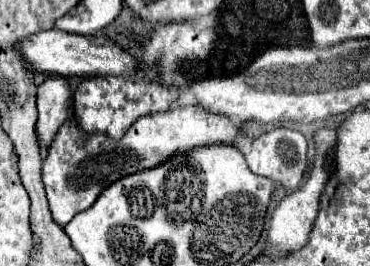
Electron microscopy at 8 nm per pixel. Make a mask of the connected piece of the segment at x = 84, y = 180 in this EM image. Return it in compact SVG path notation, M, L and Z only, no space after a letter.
M192 105L146 115L144 119L138 119L120 141L108 141L100 133L88 137L88 133L78 129L76 119L70 117L60 127L42 167L42 181L46 187L52 219L64 227L76 213L88 209L102 189L116 179L130 175L132 171L156 167L156 163L170 159L174 153L202 147L204 143L236 143L238 129L240 127L228 117L208 115L206 111L200 111L200 107Z

